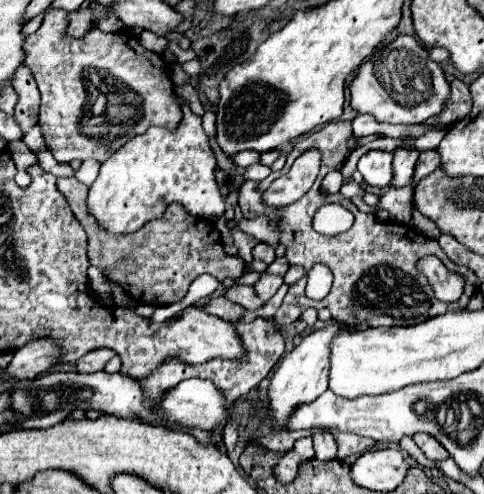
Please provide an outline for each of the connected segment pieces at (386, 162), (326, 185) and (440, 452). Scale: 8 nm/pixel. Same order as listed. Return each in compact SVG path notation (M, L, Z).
M370 150L358 162L358 172L364 176L366 184L386 188L392 182L392 152Z
M340 170L330 172L330 174L322 180L322 190L324 190L326 194L336 194L336 192L340 192L342 182L344 182L344 178L342 178L342 172L340 172Z
M416 434L414 442L418 444L418 448L426 454L426 458L430 460L446 460L448 452L444 450L444 446L440 446L440 442L428 434Z

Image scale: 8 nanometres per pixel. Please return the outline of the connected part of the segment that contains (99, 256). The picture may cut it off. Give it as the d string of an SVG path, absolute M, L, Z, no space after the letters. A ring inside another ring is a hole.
M58 178L58 190L66 196L74 216L80 220L88 234L88 260L92 266L98 266L110 280L114 280L126 294L136 302L152 306L168 306L180 302L192 280L200 274L210 274L214 278L238 278L244 274L244 260L240 256L226 256L218 228L208 220L194 218L186 212L184 206L172 204L166 208L162 218L146 222L138 232L112 238L96 230L96 222L88 218L86 212L86 194L88 186L72 178Z

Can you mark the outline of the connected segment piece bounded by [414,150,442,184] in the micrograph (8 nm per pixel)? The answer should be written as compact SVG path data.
M428 150L428 152L422 152L420 158L418 158L418 164L416 164L416 172L414 172L414 184L420 182L420 178L428 176L430 172L434 172L436 168L440 168L440 154L436 150Z

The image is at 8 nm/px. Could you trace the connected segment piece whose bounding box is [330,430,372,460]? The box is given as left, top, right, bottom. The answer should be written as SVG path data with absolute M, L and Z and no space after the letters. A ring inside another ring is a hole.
M330 430L330 434L334 436L336 444L338 444L338 460L348 458L350 454L360 454L368 448L372 448L372 440L370 438L360 438L358 434L344 434L340 430Z

